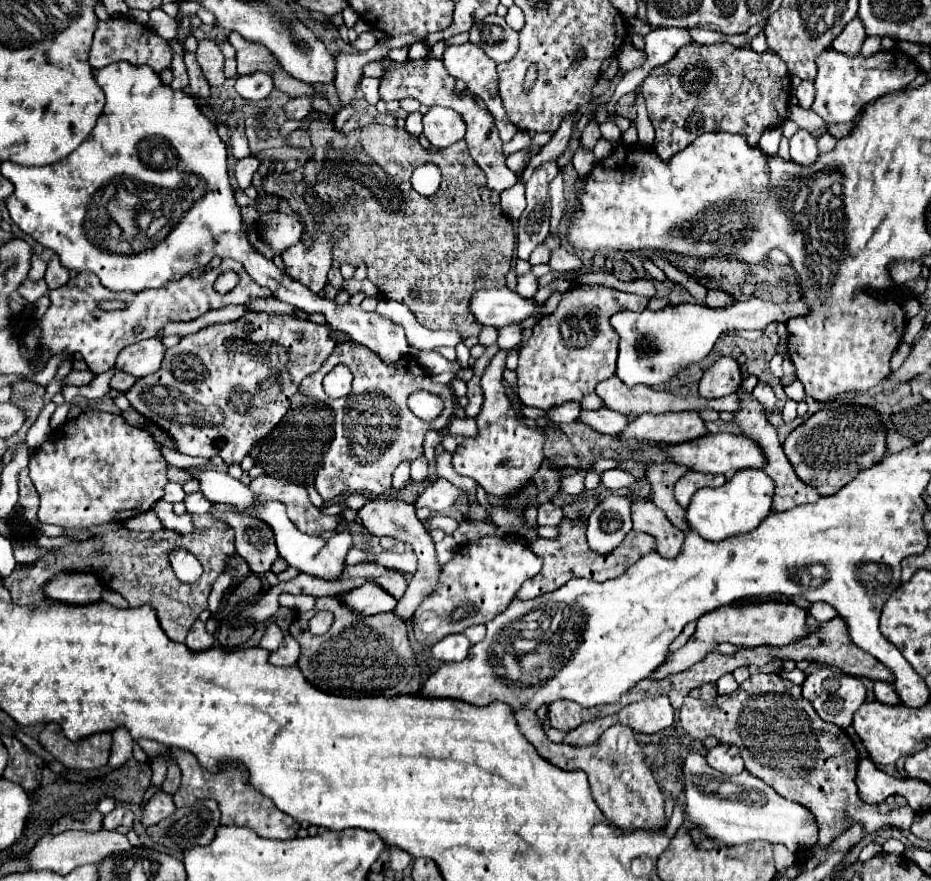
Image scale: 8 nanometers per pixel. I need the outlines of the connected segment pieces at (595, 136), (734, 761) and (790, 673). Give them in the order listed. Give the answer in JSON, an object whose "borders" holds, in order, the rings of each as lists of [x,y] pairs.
{"borders":[[[[591,120],[591,122],[585,126],[583,134],[581,134],[581,146],[583,146],[583,148],[587,148],[589,152],[593,152],[593,146],[597,144],[597,140],[599,140],[599,138],[601,138],[599,124],[597,124],[595,120]]],[[[717,744],[715,748],[711,748],[707,752],[707,764],[727,776],[741,774],[745,768],[743,760],[739,756],[739,750],[733,744]]],[[[777,668],[777,674],[781,674],[781,678],[787,678],[787,680],[791,680],[793,684],[803,684],[803,680],[805,680],[805,672],[801,672],[799,668],[793,668],[793,670]]]]}

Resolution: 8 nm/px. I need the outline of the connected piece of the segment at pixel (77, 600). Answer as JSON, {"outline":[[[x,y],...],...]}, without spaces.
{"outline":[[[61,574],[45,584],[49,598],[63,604],[93,604],[101,600],[103,584],[93,574]]]}

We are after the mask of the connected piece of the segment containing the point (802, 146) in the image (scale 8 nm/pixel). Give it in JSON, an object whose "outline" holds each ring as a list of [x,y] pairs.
{"outline":[[[799,130],[793,138],[791,138],[791,160],[803,166],[811,166],[815,164],[817,156],[819,156],[819,148],[815,144],[815,138],[807,132],[807,130]]]}

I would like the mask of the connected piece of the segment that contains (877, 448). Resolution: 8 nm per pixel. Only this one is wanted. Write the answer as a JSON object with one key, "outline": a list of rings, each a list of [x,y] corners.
{"outline":[[[839,406],[837,410],[819,410],[809,416],[787,436],[783,450],[797,476],[805,484],[811,484],[821,496],[829,496],[839,492],[861,470],[867,470],[883,460],[885,430],[873,408]]]}

